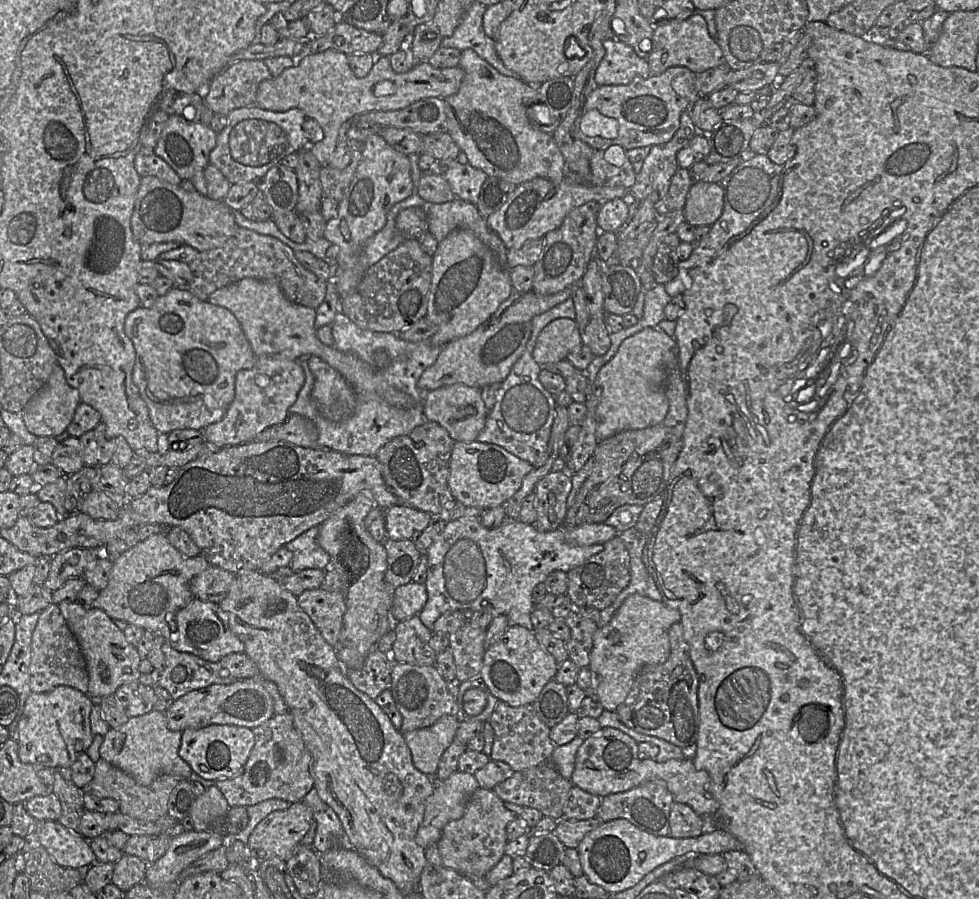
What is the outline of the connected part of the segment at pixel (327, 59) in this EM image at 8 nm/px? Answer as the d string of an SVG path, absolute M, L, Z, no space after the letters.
M328 49L320 53L305 53L294 66L286 68L279 76L262 81L257 90L256 105L274 112L299 108L306 117L315 119L324 131L324 138L309 144L309 148L323 166L332 158L339 129L345 122L365 112L403 109L426 97L444 99L458 91L463 78L464 71L459 66L435 68L427 61L414 65L405 73L396 73L389 56L375 58L368 75L358 78L350 68L348 55Z

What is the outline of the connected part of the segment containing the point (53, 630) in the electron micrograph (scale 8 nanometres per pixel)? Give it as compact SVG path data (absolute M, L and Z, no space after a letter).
M51 603L40 612L32 636L30 662L30 689L32 693L42 693L65 685L88 693L89 673L81 647L69 629L58 604Z

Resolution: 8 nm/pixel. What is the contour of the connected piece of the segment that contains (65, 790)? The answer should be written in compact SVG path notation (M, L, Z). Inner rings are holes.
M54 770L53 792L61 804L61 815L57 821L71 832L80 834L79 824L85 811L83 790Z

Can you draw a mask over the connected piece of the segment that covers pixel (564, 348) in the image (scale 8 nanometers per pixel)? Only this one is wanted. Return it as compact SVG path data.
M557 318L542 329L532 355L540 366L544 366L566 359L570 353L579 353L581 348L581 334L576 321Z

